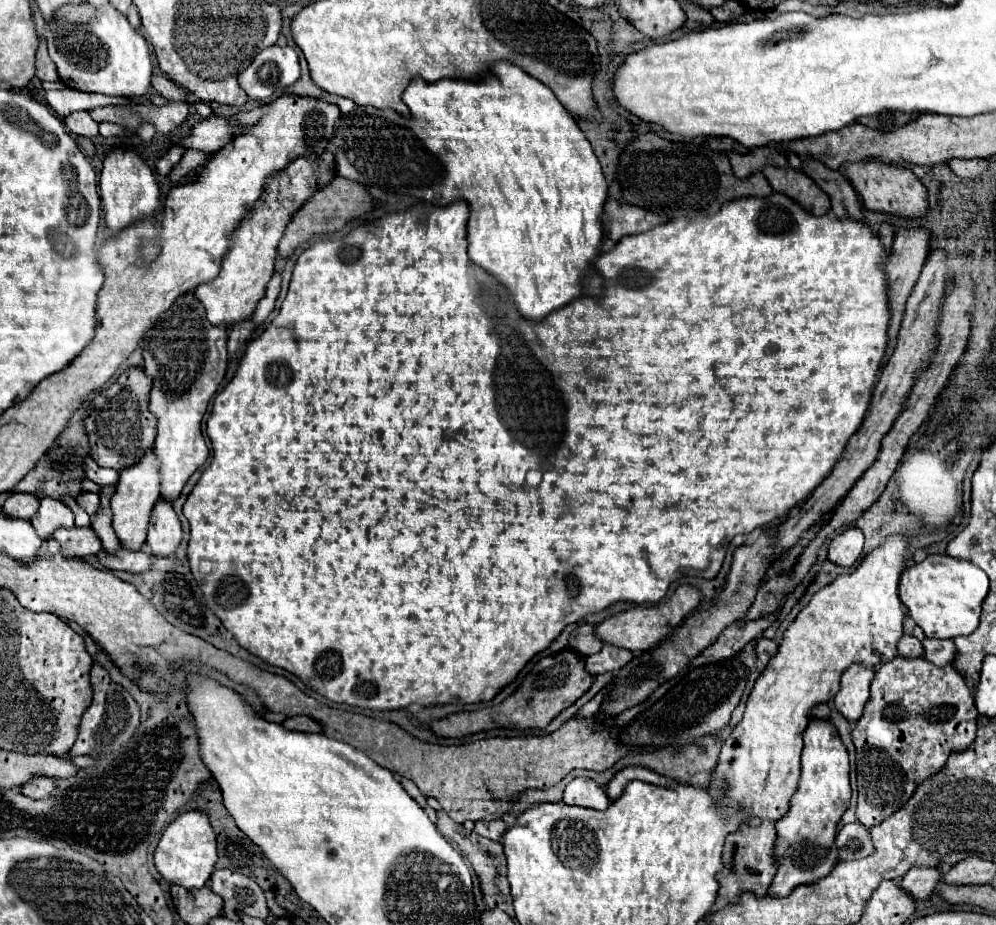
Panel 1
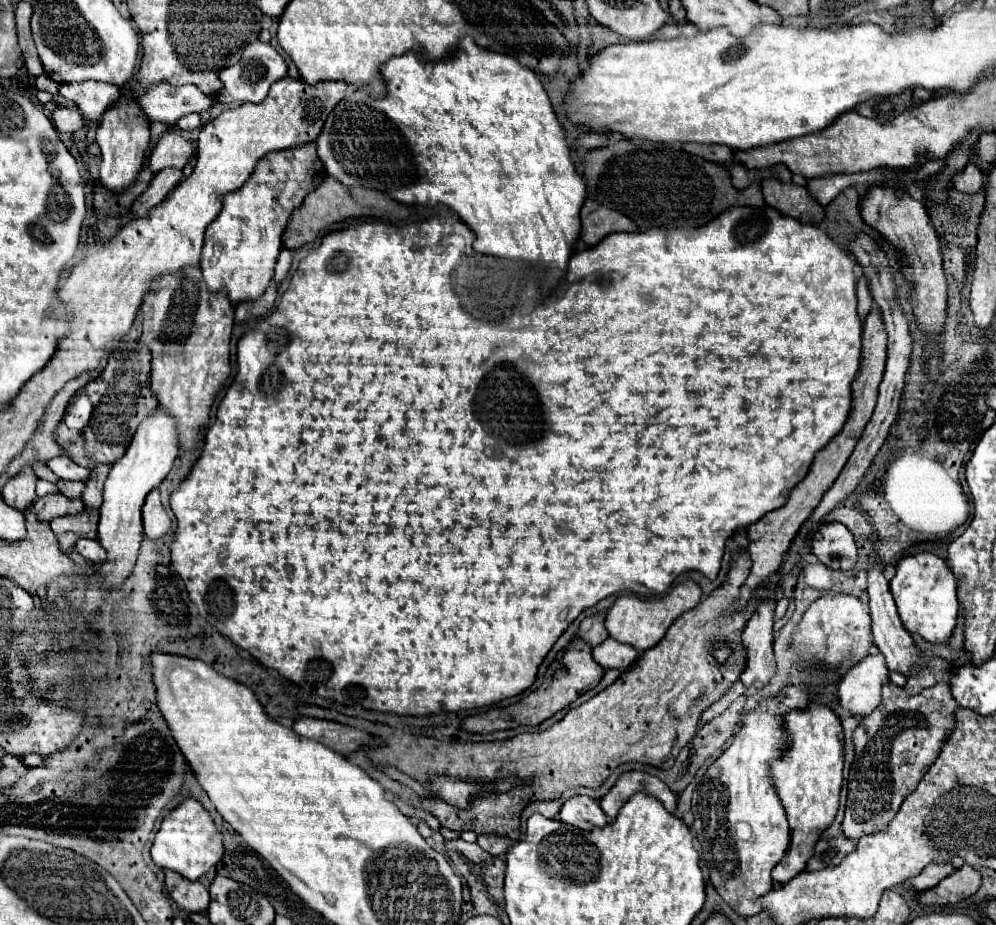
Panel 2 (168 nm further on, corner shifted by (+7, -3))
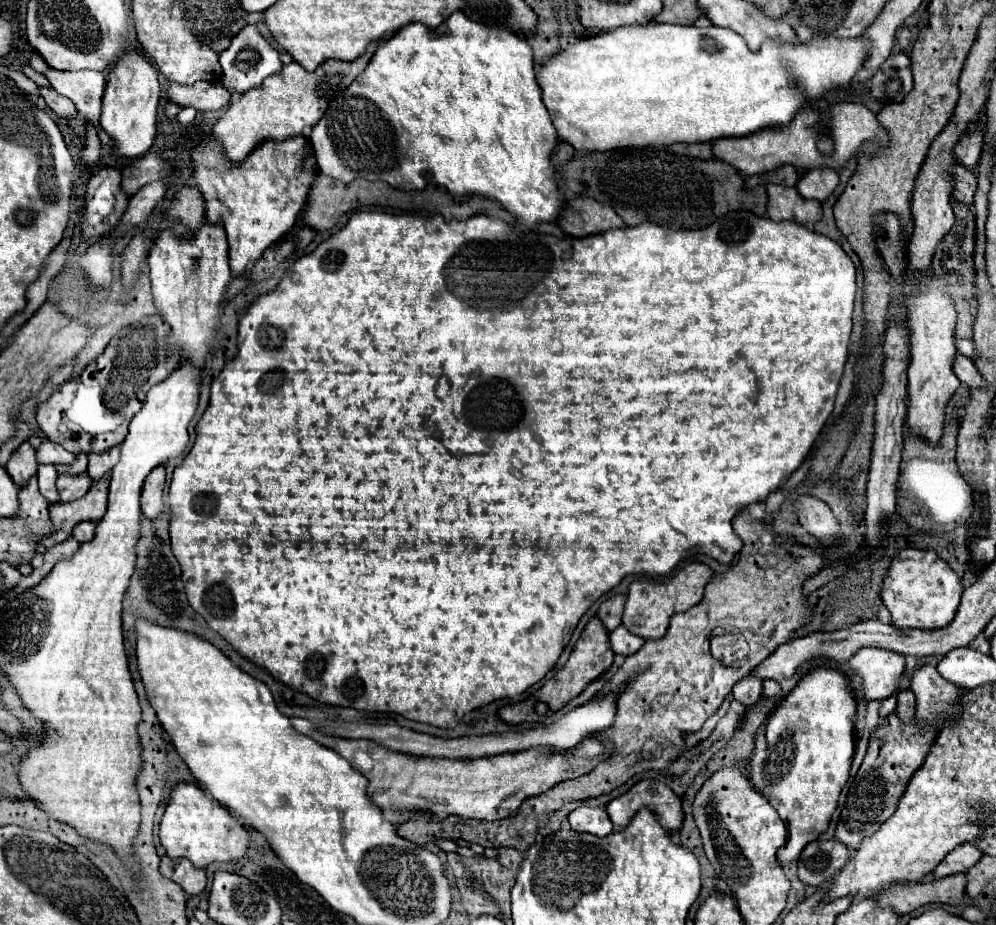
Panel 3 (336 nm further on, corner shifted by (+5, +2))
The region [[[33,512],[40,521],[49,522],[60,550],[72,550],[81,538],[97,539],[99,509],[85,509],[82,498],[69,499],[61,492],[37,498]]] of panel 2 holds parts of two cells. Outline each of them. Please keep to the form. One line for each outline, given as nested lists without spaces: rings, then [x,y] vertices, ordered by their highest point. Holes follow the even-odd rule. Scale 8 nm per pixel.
[[[61,492],[49,493],[37,498],[33,504],[33,512],[40,521],[50,522],[60,516],[74,516],[85,509],[82,498],[69,499]]]
[[[84,509],[74,516],[60,516],[49,522],[60,550],[72,550],[81,538],[97,539],[99,509]]]

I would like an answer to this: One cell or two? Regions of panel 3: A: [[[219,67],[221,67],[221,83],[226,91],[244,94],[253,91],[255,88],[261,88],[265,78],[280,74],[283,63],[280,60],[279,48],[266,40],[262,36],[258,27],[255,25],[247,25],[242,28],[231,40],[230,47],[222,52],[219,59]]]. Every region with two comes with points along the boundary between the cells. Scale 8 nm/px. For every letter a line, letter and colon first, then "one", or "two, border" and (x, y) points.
A: one

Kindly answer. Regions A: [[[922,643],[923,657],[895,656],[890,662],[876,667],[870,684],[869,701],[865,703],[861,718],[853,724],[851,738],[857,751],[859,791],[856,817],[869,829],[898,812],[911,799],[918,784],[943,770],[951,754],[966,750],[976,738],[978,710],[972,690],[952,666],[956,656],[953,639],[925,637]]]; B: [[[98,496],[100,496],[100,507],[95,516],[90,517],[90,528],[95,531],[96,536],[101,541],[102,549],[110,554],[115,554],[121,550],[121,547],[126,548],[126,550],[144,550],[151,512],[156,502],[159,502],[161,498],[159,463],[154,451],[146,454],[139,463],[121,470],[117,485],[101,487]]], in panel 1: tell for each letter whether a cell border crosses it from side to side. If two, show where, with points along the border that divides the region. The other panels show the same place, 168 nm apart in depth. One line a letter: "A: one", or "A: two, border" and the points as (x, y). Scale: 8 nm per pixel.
A: two, border (923, 657), (939, 666), (947, 663), (951, 664)
B: two, border (116, 486), (109, 500), (112, 512), (111, 524), (122, 546)

